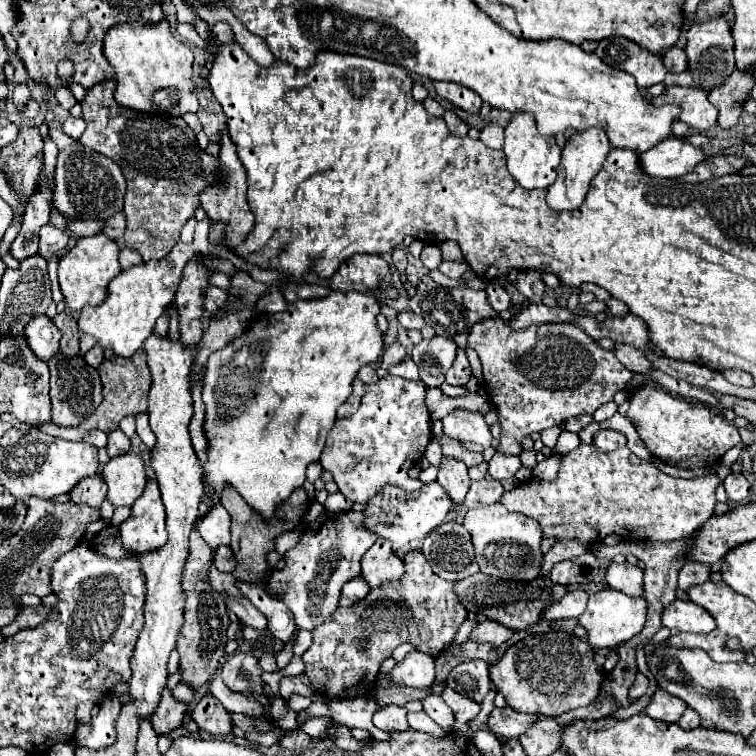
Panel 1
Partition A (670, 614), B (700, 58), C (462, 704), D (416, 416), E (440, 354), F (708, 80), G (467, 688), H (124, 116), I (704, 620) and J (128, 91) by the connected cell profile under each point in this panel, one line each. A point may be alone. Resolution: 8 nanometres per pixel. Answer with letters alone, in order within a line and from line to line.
A I
B F
C
D
E
G
H
J

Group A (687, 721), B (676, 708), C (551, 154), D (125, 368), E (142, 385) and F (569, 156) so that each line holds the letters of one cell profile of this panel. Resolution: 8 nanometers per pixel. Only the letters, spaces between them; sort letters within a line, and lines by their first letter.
A
B
C
D E
F

